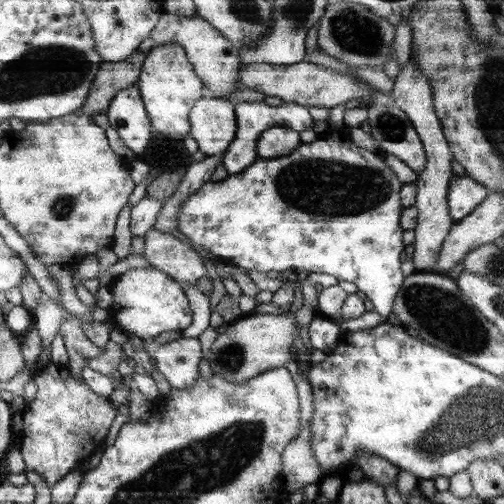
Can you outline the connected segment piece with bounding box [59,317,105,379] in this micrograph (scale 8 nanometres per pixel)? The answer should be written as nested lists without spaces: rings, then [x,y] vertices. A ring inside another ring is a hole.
[[[68,317],[62,324],[59,333],[64,339],[64,346],[68,352],[69,368],[76,379],[80,379],[80,370],[88,366],[92,358],[102,356],[104,348],[98,348],[86,338],[83,331],[83,322],[78,317]]]

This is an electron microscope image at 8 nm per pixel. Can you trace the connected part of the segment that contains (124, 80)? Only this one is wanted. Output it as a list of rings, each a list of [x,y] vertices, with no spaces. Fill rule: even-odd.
[[[137,52],[120,63],[102,62],[80,113],[90,116],[94,113],[105,113],[118,91],[137,84],[146,55],[147,53]]]

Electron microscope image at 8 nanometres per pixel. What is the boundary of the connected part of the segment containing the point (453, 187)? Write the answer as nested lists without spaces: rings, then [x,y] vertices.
[[[454,175],[448,192],[449,212],[454,222],[466,218],[476,206],[485,201],[488,193],[489,190],[482,183],[468,175]]]

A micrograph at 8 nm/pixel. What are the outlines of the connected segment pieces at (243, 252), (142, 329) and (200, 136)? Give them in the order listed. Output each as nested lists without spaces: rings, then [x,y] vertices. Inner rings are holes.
[[[317,138],[314,142],[301,143],[296,151],[292,151],[288,156],[278,159],[262,160],[258,158],[255,164],[243,170],[240,174],[228,175],[223,181],[213,183],[208,181],[198,192],[189,196],[181,206],[181,214],[178,217],[178,230],[189,238],[194,244],[203,246],[212,252],[218,259],[234,264],[244,271],[255,270],[258,275],[262,275],[270,270],[284,272],[292,270],[300,272],[322,272],[336,276],[338,280],[348,280],[354,282],[359,290],[362,290],[370,302],[374,304],[374,311],[387,316],[393,313],[393,306],[397,300],[398,291],[404,282],[404,274],[400,272],[400,254],[404,250],[402,242],[402,227],[400,217],[402,214],[402,203],[400,200],[400,189],[403,184],[397,177],[397,173],[390,169],[390,166],[382,155],[374,154],[374,151],[364,150],[356,146],[354,142],[344,142],[344,140],[334,140],[333,138]]]
[[[153,266],[148,269],[132,269],[126,273],[116,276],[113,287],[110,288],[113,292],[113,303],[109,310],[111,312],[110,320],[115,321],[116,328],[126,333],[127,335],[134,333],[144,341],[149,341],[161,332],[168,330],[180,330],[188,328],[193,321],[192,309],[183,286],[172,279],[168,273],[162,272],[161,269]]]
[[[203,97],[198,99],[189,112],[192,130],[189,135],[196,139],[200,152],[207,157],[220,159],[229,148],[237,134],[236,108],[233,102],[218,97]]]

